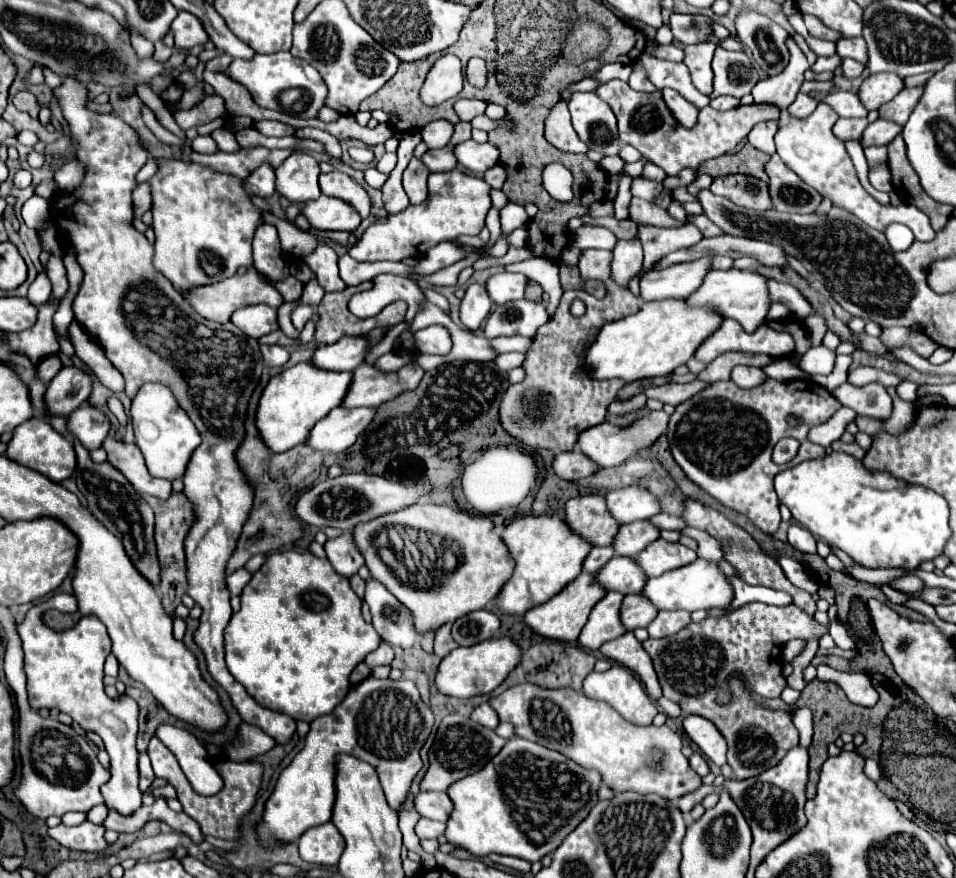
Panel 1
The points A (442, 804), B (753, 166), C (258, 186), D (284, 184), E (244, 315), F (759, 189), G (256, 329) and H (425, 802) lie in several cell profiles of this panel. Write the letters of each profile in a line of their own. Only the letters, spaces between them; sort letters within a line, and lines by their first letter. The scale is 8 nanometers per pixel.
A H
B
C
D
E G
F

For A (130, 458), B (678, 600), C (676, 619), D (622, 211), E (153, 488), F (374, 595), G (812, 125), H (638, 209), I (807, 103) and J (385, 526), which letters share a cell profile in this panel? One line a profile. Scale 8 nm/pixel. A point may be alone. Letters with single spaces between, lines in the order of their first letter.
A E
B
C
D
F
G
H
I
J

